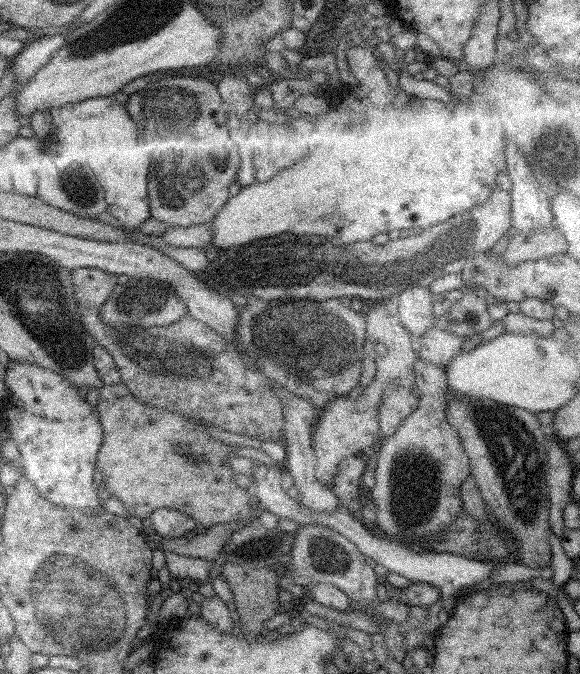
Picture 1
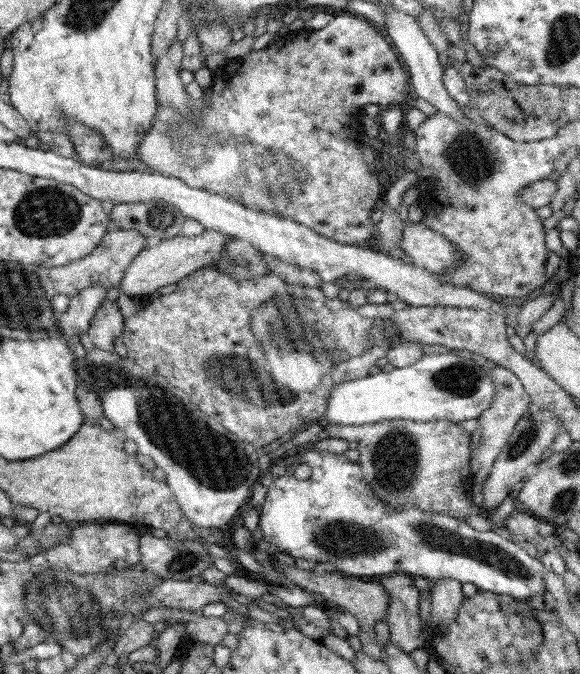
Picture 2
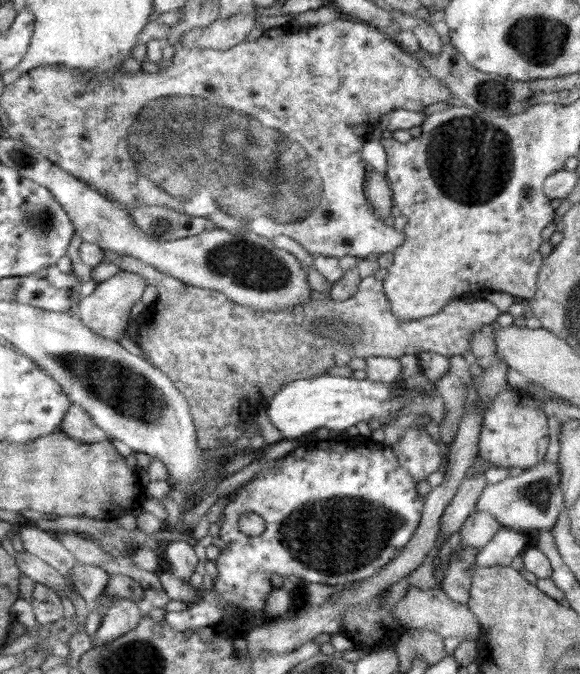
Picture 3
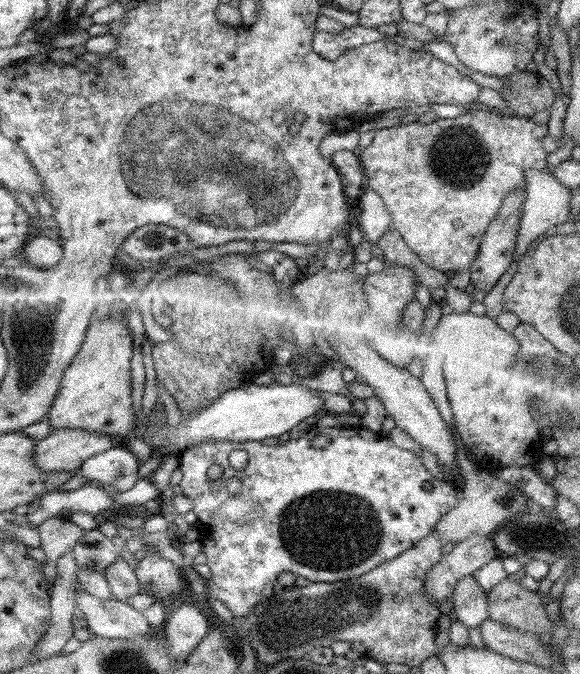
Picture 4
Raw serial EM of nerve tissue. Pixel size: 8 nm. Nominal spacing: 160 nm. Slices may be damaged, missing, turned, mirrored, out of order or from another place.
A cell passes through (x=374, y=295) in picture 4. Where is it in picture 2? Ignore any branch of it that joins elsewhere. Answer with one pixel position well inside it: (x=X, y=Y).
(x=474, y=200)

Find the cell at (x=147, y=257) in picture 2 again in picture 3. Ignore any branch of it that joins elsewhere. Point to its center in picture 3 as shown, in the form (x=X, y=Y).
(x=105, y=313)

